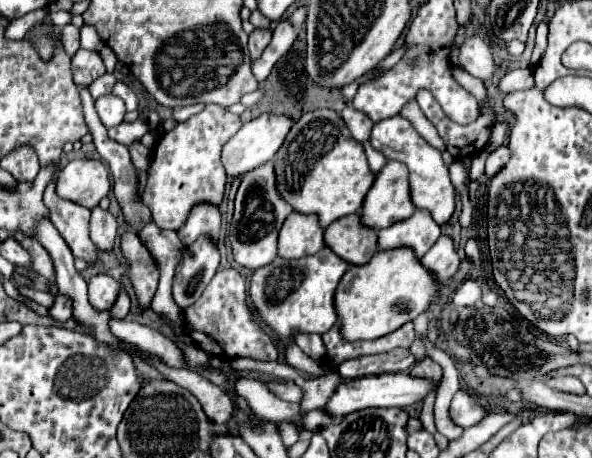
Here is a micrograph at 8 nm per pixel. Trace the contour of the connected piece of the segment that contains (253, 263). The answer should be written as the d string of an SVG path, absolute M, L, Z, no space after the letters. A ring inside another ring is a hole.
M267 162L251 172L247 172L241 180L241 186L237 190L235 198L235 214L229 226L229 240L233 248L233 258L239 266L257 270L277 256L277 234L285 222L285 218L291 214L291 206L283 202L275 188L275 174L273 174L273 162ZM249 232L255 232L255 238L249 238Z

